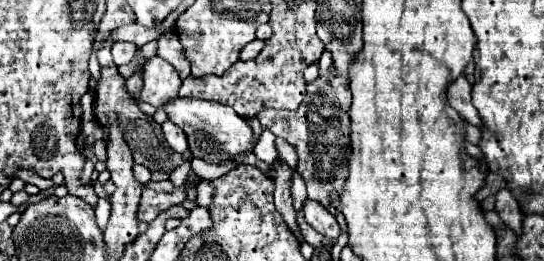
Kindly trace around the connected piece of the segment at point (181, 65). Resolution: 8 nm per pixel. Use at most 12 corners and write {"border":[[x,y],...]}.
{"border":[[177,35],[157,39],[157,55],[175,67],[181,79],[191,75]]}

